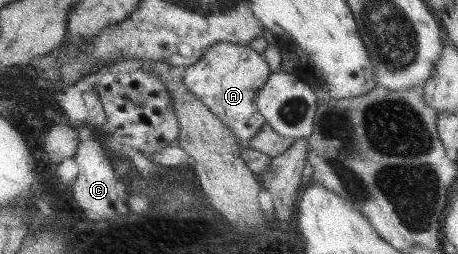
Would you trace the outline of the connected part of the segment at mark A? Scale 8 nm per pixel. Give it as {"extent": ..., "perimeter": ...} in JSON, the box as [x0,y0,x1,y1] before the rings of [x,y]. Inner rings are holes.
{"extent":[183,42,271,147],"perimeter":[[[232,42],[212,44],[193,66],[185,67],[183,84],[207,107],[245,147],[266,123],[254,98],[265,86],[271,68],[263,53],[249,45]]]}

